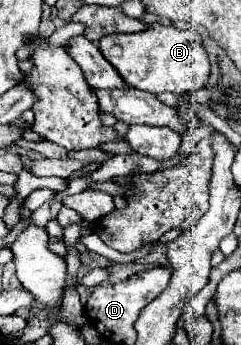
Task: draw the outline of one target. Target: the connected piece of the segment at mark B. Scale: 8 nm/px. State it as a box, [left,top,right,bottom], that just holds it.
[99,23,209,95]

